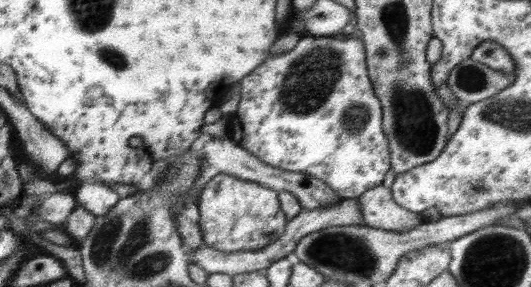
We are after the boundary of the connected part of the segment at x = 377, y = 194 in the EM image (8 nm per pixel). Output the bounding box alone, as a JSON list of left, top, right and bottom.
[356,184,423,232]

